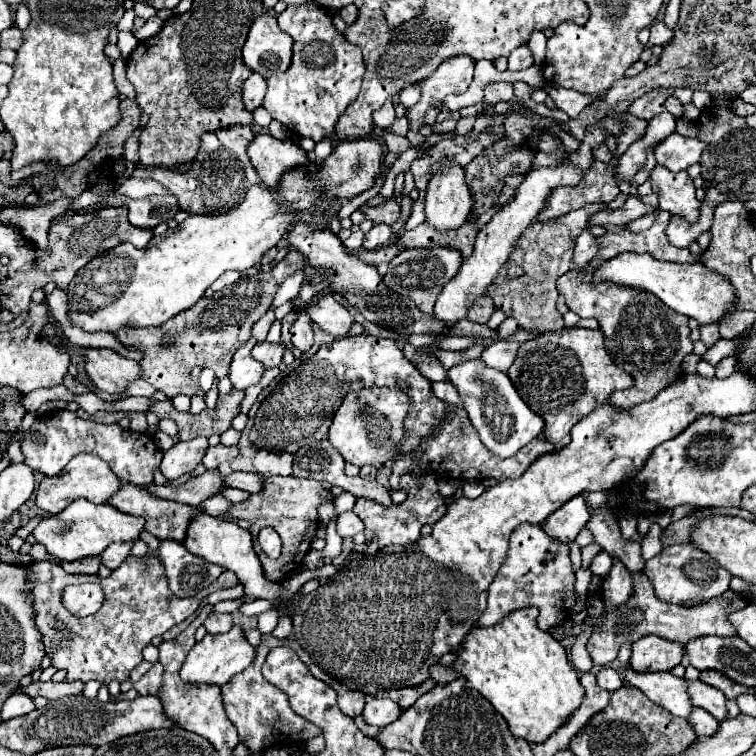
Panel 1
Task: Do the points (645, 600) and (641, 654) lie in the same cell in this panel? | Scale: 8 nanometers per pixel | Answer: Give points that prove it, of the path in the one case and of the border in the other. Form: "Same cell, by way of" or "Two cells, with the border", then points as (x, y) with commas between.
Two cells, with the border (633, 643), (644, 636), (654, 635), (662, 637), (664, 640), (671, 640), (672, 642), (684, 645)

